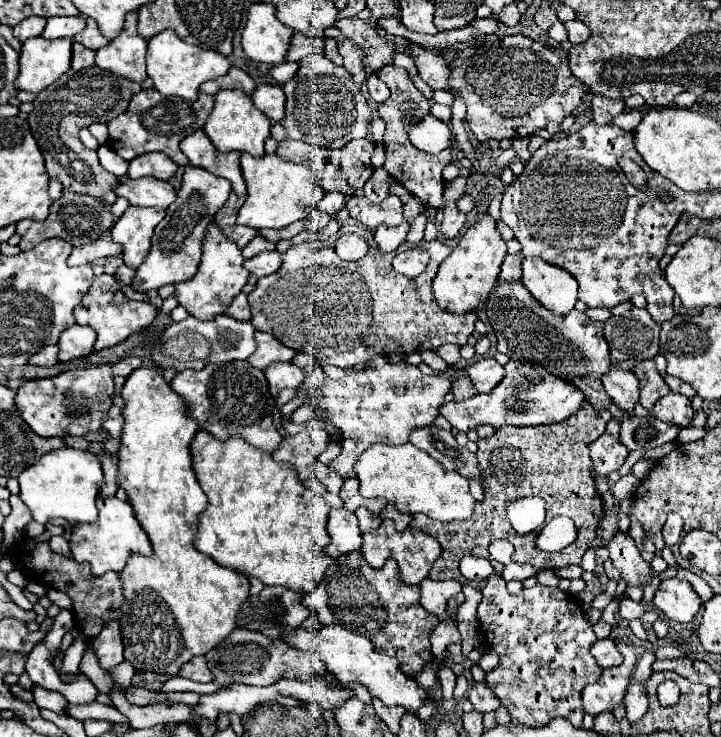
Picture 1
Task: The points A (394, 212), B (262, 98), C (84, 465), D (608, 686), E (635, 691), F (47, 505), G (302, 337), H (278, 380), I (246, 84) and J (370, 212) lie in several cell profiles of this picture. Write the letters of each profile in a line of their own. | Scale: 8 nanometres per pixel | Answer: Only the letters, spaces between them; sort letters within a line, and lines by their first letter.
A J
B
C F
D
E
G
H
I

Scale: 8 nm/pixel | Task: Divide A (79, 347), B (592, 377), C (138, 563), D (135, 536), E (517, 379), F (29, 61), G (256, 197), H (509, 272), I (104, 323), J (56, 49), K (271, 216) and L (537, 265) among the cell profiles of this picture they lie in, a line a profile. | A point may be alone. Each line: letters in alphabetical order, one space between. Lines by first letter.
A
B
C
D
E
F J
G K
H
I
L

